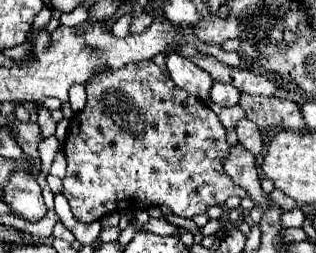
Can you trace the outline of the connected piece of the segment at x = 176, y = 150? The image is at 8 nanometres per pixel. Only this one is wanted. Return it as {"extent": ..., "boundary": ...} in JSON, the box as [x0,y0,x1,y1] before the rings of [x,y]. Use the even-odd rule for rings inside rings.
{"extent":[62,63,250,223],"boundary":[[[130,63],[112,73],[98,73],[88,81],[86,93],[88,103],[70,119],[70,131],[64,141],[68,169],[62,193],[78,221],[92,223],[114,211],[140,211],[152,205],[166,205],[178,217],[194,217],[206,213],[210,205],[224,203],[232,195],[240,199],[250,197],[222,169],[222,159],[228,155],[230,145],[216,113],[200,99],[176,87],[156,63]]]}

